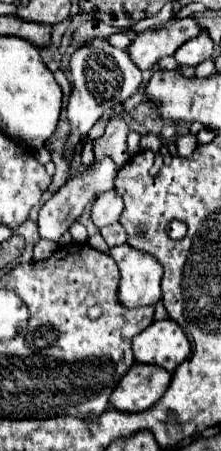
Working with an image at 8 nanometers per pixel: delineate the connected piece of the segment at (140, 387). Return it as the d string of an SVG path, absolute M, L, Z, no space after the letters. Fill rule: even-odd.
M135 363L111 393L111 405L125 413L139 413L149 409L163 397L171 381L171 373L157 365Z

